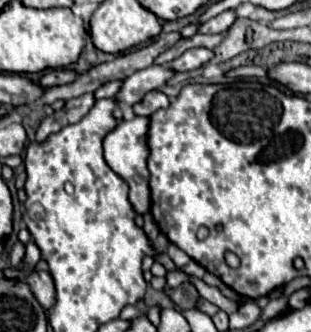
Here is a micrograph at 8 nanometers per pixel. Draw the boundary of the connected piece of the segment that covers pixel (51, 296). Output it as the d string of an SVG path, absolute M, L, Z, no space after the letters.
M38 271L38 273L30 273L24 281L30 285L30 289L34 291L34 295L42 303L42 307L46 311L52 311L52 307L56 303L56 291L54 291L52 275L48 271Z

